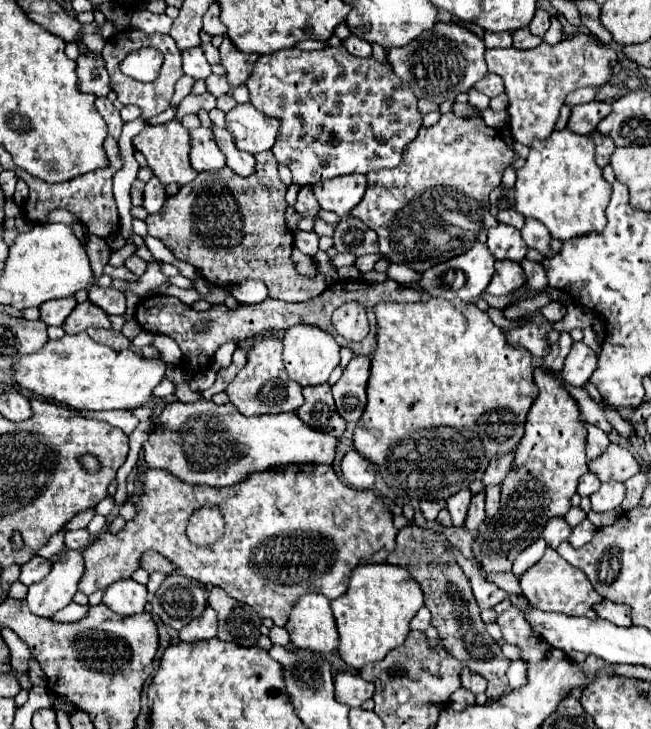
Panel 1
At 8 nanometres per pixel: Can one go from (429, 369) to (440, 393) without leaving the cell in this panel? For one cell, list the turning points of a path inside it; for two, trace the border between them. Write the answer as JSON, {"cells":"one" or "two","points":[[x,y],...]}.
{"cells":"one","points":[[437,391]]}

